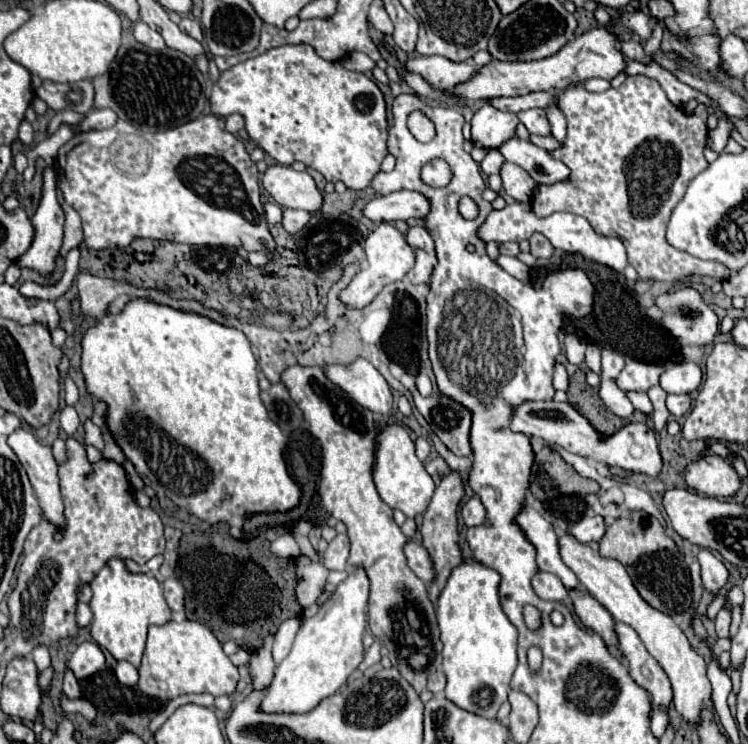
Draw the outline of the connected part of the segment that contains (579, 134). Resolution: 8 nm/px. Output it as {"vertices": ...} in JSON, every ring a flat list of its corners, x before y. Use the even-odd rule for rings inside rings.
{"vertices":[[634,75,628,77,618,89,610,87,604,93,590,93,582,85,572,85,558,95,558,107,566,117,567,135,564,143,550,153,570,169,570,175,566,181,552,185,540,183,534,191,532,211,538,217,548,217,556,211,576,213,588,219,596,233,622,239,628,251,628,263,642,279,668,283,680,281,688,275,700,275,716,281,726,279,730,273,724,269,724,265,716,265,714,261,700,261,680,249,670,247,664,239,674,207,684,197,690,181,708,167,704,157,708,135,708,105,700,103,692,113,686,113,682,107,668,99,658,81,644,75]]}

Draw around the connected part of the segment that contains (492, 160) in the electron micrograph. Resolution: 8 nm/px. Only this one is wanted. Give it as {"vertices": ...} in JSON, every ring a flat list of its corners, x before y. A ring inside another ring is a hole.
{"vertices":[[492,149,492,151,488,151,488,155,486,155,484,161,480,163,480,167,482,167,482,171,484,171,486,175,492,175,492,173,498,173,498,171,500,171,502,163,504,163,504,157,502,157,496,149]]}

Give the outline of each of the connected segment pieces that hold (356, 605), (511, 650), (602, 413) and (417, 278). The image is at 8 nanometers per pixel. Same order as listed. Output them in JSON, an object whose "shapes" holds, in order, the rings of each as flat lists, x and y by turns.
{"shapes":[[[354,569,318,613,300,625,288,657,276,667,274,679,260,703,262,713,308,713,322,699,334,695,364,657,362,637,366,631,368,579,362,569]],[[462,561,458,567,452,569,444,591,438,597,436,603,436,615,438,615,438,627,440,627,440,641,444,645,442,657,444,657,444,673,448,677,446,685,446,697,456,703,462,709,468,709,480,717,496,717,496,711,508,697,510,679,518,665,516,647,518,647,518,633,516,627,508,621,508,617,502,611,498,585,500,585,500,573,482,565,480,561]],[[580,385,580,387,572,387,568,393,568,403,574,405,596,429,600,429,600,433,614,433,620,427,624,427,626,423,632,421,642,421,646,423,648,417,642,411,634,411,630,417,622,419,618,415,614,415,604,401,598,395,600,387,588,387,588,385]],[[416,249,416,263,414,267,408,271,408,279,414,283,414,285,420,285,420,283,428,283,430,281,430,273,434,269,434,263,436,259,430,257,426,251,422,249]]]}

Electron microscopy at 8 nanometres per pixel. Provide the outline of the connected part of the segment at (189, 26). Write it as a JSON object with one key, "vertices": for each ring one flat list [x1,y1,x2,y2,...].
{"vertices":[[182,19,180,21,180,29,184,31,184,33,188,33,190,37,194,37,196,41,202,41,204,39,204,33,202,33,202,27,200,27,200,23,198,21,194,21,194,19]]}

